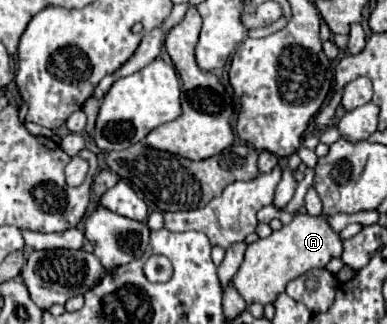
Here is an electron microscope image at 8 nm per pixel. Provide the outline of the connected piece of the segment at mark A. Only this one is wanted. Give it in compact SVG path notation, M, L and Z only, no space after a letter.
M297 212L287 226L247 246L245 260L233 276L233 284L247 304L259 302L265 306L273 302L281 292L285 292L287 282L305 274L307 270L325 268L331 258L341 258L341 252L343 242L339 238L339 232L329 226L327 216L311 216L307 212Z

